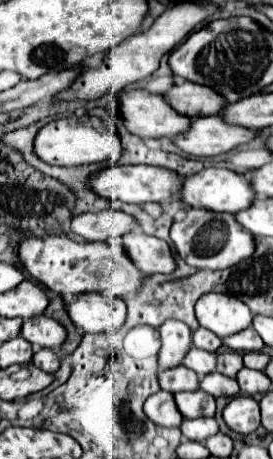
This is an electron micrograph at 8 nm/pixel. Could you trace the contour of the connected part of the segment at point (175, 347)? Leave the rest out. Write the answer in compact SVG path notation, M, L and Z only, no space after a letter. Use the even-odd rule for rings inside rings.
M167 320L161 328L161 350L159 350L159 370L175 368L183 362L191 348L191 330L185 322Z

